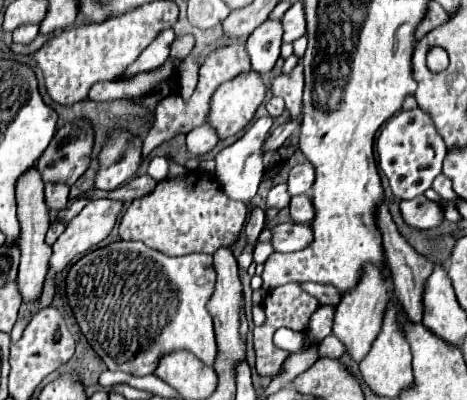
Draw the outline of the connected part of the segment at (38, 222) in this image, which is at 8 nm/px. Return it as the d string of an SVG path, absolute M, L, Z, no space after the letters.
M36 169L28 171L20 183L16 183L16 197L18 197L18 219L20 219L20 271L18 271L18 287L22 293L22 299L36 299L40 295L40 283L44 283L44 275L48 271L48 259L52 255L52 247L44 243L44 235L50 225L50 209L44 201L44 183Z

